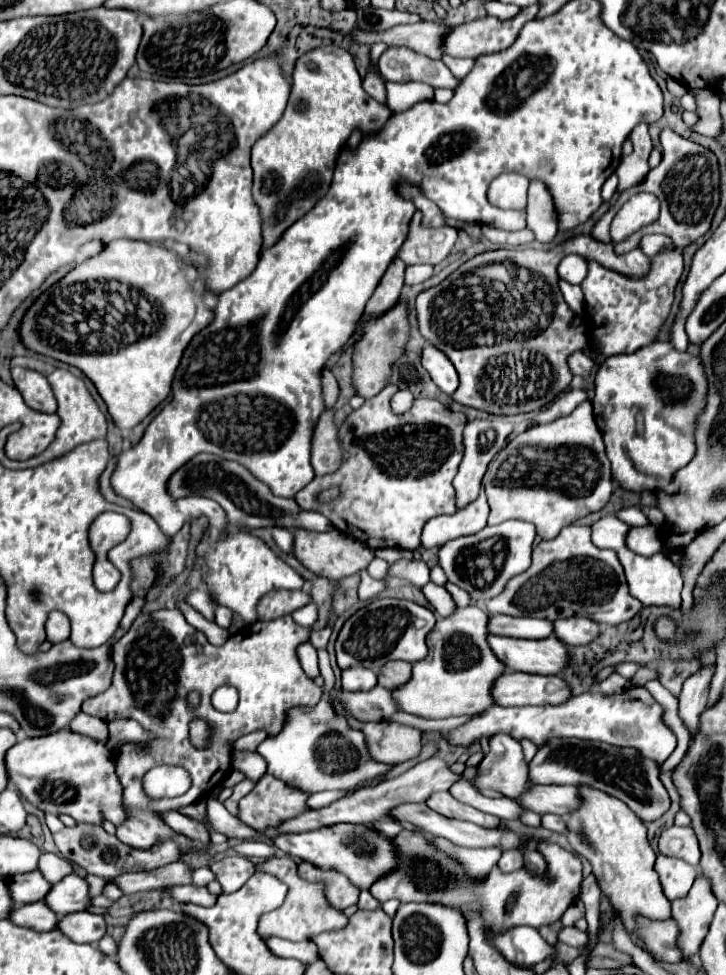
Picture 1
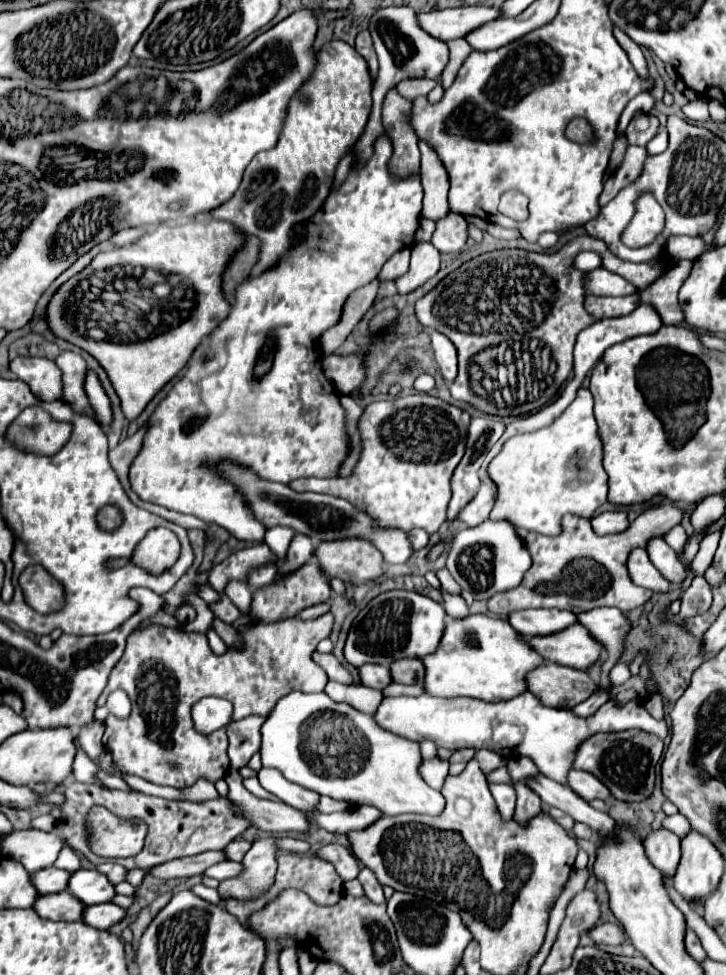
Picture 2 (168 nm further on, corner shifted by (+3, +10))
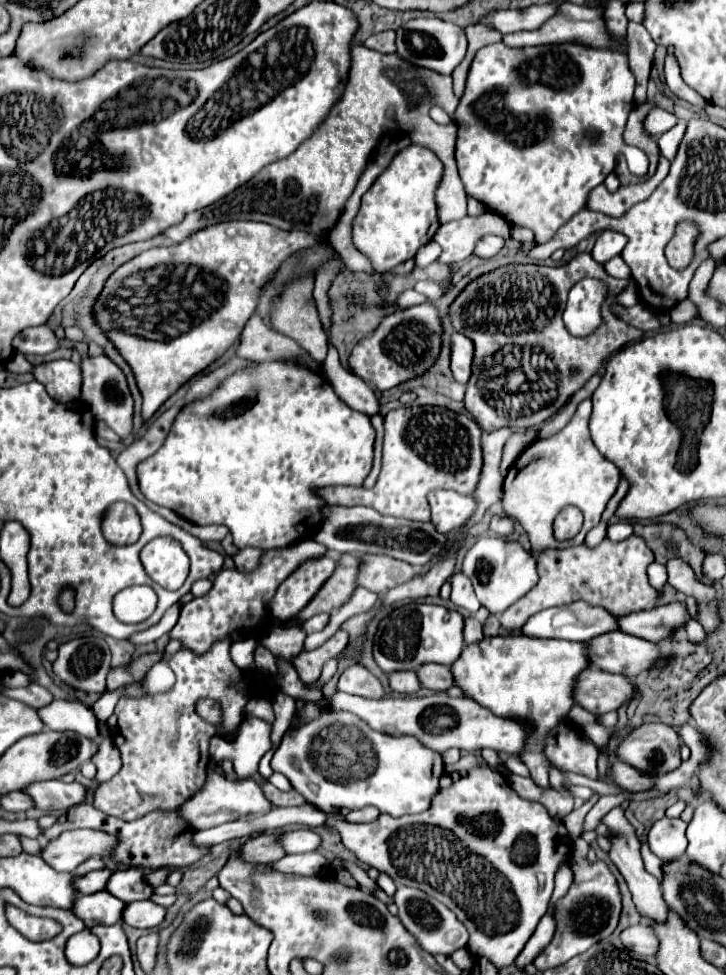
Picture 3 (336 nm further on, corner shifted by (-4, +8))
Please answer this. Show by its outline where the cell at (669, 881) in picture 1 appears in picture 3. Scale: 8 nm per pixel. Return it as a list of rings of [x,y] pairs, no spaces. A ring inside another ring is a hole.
[[[663,817],[653,823],[647,843],[661,861],[673,861],[685,855],[687,849],[685,829],[687,829],[685,821]]]

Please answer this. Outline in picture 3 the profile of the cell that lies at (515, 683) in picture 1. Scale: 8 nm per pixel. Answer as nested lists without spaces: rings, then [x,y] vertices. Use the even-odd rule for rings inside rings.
[[[589,669],[585,675],[581,675],[581,679],[577,679],[575,699],[577,705],[589,713],[601,715],[617,711],[625,703],[631,703],[635,699],[635,685],[627,675]]]

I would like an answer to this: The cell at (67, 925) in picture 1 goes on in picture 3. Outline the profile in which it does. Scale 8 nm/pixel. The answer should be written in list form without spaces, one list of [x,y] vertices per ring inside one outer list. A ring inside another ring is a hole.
[[[137,901],[125,907],[123,923],[129,923],[131,927],[139,927],[139,929],[153,929],[163,923],[165,915],[167,915],[167,909],[161,905],[153,901]]]

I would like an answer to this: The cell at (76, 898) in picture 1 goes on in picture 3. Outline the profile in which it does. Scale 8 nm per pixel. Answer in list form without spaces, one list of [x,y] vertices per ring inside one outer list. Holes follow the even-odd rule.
[[[137,867],[115,871],[113,879],[109,879],[107,891],[117,895],[119,899],[125,899],[127,903],[145,901],[153,897],[153,887],[145,881],[143,869],[137,869]]]

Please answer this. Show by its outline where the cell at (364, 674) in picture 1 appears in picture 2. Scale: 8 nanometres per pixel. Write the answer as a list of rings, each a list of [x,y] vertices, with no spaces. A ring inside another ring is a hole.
[[[362,665],[358,667],[358,677],[360,677],[360,683],[366,685],[366,687],[372,687],[372,689],[382,689],[390,683],[390,673],[388,673],[388,667],[386,665]]]

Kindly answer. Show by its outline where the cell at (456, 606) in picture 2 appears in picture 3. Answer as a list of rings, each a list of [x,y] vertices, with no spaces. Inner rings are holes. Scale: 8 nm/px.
[[[467,617],[465,619],[465,643],[473,645],[473,643],[479,643],[481,639],[485,639],[481,623],[475,617]]]

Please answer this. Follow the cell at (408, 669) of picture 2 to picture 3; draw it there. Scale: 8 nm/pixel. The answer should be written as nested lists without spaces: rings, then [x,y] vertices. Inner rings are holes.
[[[425,665],[425,667],[419,667],[417,669],[417,675],[421,679],[421,685],[431,689],[431,691],[447,691],[449,687],[455,685],[455,679],[453,679],[453,673],[447,665]]]

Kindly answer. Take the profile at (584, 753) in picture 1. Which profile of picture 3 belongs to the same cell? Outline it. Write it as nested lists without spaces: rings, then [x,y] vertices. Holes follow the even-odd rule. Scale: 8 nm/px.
[[[641,725],[623,739],[617,755],[633,767],[661,775],[681,765],[681,737],[671,725]]]

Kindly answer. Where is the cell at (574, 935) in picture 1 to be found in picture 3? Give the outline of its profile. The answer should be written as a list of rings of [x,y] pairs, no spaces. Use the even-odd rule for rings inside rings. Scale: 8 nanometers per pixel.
[[[643,923],[625,929],[621,933],[621,941],[629,951],[635,951],[637,955],[643,955],[643,957],[655,957],[659,949],[655,931]]]

